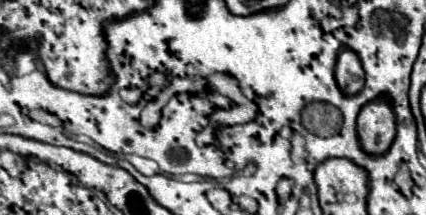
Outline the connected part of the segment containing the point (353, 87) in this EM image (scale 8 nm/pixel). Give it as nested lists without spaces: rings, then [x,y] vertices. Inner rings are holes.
[[[347,47],[341,49],[341,53],[337,57],[335,77],[337,77],[341,91],[345,91],[347,95],[357,93],[365,85],[365,71],[363,71],[359,55],[355,51],[351,51]]]

